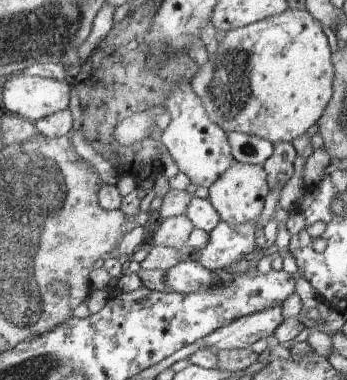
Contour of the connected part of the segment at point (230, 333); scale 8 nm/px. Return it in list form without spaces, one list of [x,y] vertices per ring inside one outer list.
[[[282,305],[260,311],[226,325],[201,340],[205,346],[213,346],[218,352],[222,349],[245,349],[254,342],[274,335],[285,321]]]

